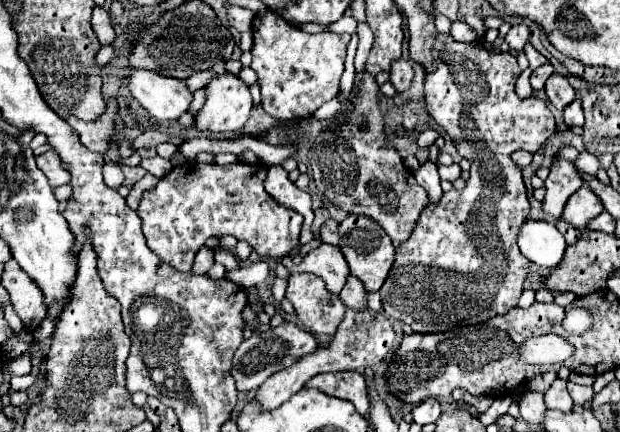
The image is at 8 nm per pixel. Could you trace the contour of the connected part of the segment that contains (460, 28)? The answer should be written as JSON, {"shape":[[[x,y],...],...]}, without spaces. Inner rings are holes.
{"shape":[[[458,20],[458,22],[454,22],[454,24],[452,24],[450,36],[452,36],[452,38],[456,38],[456,40],[460,40],[460,42],[468,42],[468,44],[478,42],[480,46],[484,46],[484,38],[482,38],[482,36],[478,36],[478,34],[476,34],[476,30],[474,30],[474,28],[470,28],[464,20]]]}

